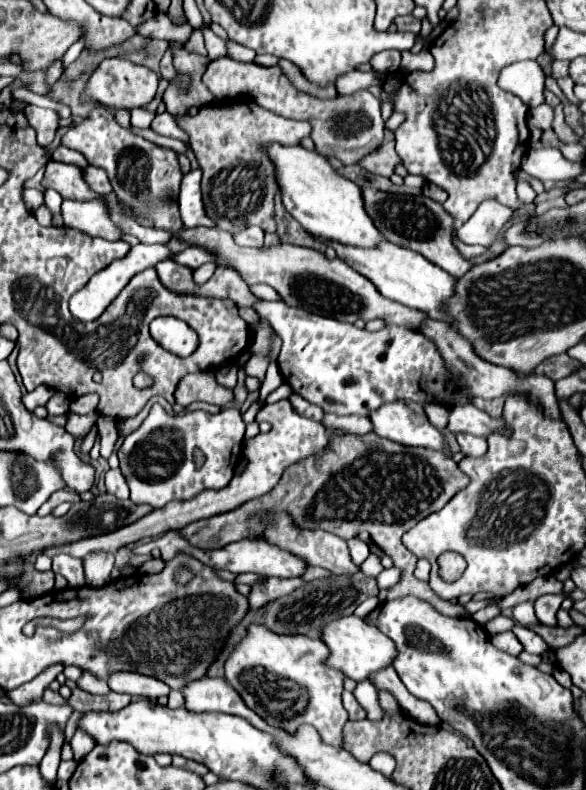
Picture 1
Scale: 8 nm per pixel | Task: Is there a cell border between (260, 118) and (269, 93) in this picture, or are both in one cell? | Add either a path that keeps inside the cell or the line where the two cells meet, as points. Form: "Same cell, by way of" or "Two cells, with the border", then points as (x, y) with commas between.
Two cells, with the border (221, 103), (232, 102), (243, 97), (250, 98), (257, 106), (263, 107), (276, 115), (281, 115), (291, 120), (307, 121), (311, 125), (310, 136)

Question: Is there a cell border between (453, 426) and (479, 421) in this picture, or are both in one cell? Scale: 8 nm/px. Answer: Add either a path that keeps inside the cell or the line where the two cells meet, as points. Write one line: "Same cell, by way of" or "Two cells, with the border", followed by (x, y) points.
Same cell, by way of (465, 421)

